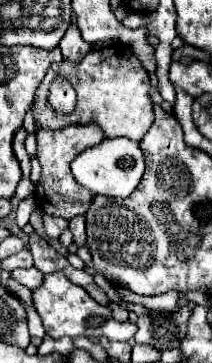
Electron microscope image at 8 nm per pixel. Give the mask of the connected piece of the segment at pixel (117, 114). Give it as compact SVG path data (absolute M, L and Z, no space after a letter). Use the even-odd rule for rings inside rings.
M114 46L110 50L92 50L80 64L72 64L62 60L54 64L36 92L36 106L34 106L34 120L36 128L64 128L70 124L98 124L104 130L106 138L126 136L134 142L140 142L148 128L152 126L152 100L148 98L150 80L148 72L140 64L140 60L126 48ZM64 76L78 94L78 102L72 114L60 114L48 106L48 90L54 78Z

